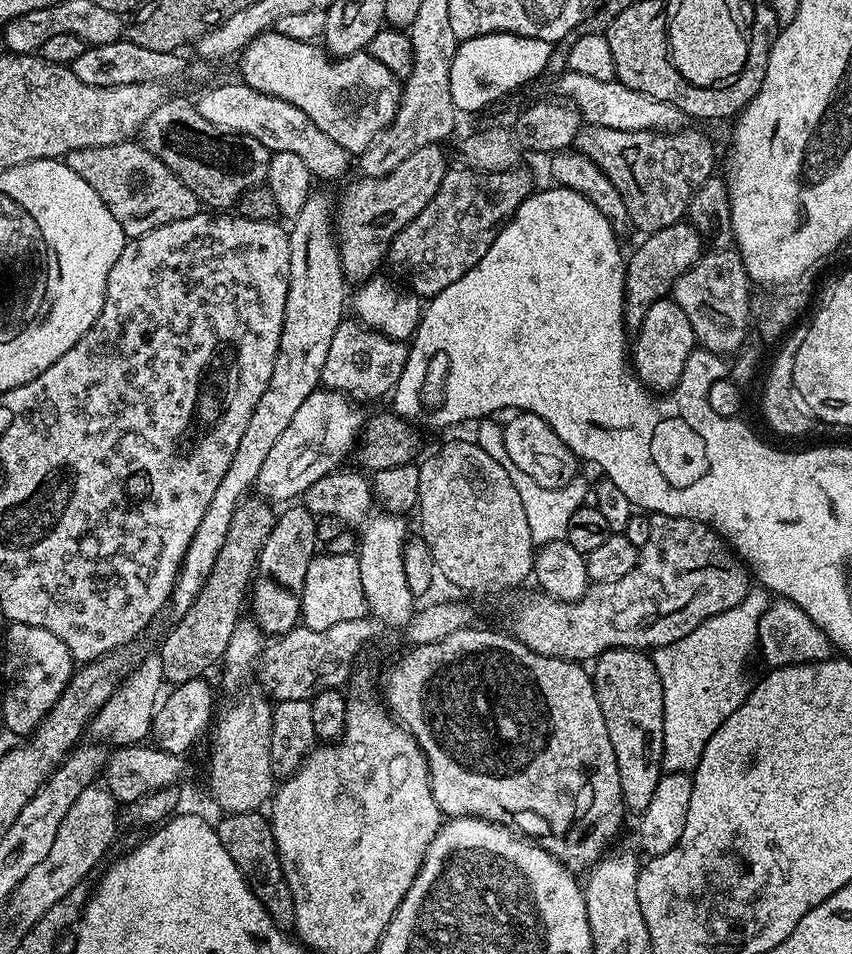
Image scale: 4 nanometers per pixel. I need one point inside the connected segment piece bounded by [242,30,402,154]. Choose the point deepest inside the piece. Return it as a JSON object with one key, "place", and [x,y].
{"place":[358,101]}

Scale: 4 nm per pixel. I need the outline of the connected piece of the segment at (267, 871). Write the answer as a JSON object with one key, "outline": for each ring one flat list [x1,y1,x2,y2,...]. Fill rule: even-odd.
{"outline":[[259,811,234,812,225,815,221,824,215,825,218,842,234,858,238,870,246,878,257,898,265,902,285,899,288,896,288,884,284,881,282,862,278,854,278,846,274,842,272,826,267,815,260,816]]}

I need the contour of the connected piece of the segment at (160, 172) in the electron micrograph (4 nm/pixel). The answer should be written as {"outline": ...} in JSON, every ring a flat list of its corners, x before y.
{"outline":[[139,142,69,152,66,163,114,214,125,237,141,236,158,226,201,215,200,199]]}

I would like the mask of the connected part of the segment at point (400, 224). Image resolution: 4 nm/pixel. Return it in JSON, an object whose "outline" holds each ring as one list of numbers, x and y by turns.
{"outline":[[440,144,422,146,422,150,414,150,410,158,406,158,388,176,381,178,364,178,344,196,344,205,339,205,338,220,342,227,338,232,340,241,340,258,349,273,368,278,382,264,386,249,397,232,405,228,438,194,438,186,442,186,442,178,450,167,449,157,444,157]]}

